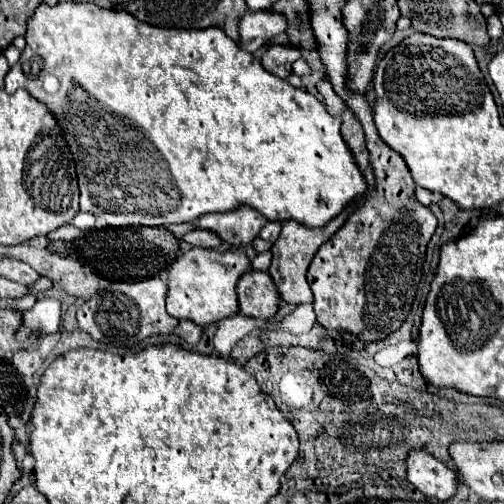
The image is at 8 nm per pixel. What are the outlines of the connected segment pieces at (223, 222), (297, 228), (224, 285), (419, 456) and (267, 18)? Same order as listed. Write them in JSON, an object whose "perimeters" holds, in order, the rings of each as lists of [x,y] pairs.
{"perimeters":[[[[240,207],[232,213],[220,215],[202,215],[192,223],[196,229],[214,231],[224,243],[240,247],[248,245],[254,237],[258,237],[260,229],[266,225],[262,215],[252,207]]],[[[350,205],[350,207],[344,209],[338,217],[334,217],[330,223],[326,223],[324,227],[318,227],[318,229],[302,227],[302,225],[296,223],[296,221],[284,221],[284,223],[282,223],[280,237],[278,237],[278,241],[276,241],[276,243],[272,245],[272,249],[270,249],[270,251],[272,251],[272,263],[270,263],[270,267],[268,267],[268,273],[272,275],[272,279],[274,279],[274,283],[276,283],[280,301],[290,303],[290,305],[312,303],[312,291],[310,291],[310,285],[308,285],[308,281],[306,281],[308,265],[310,265],[314,253],[344,225],[344,221],[348,219],[352,207],[354,207],[354,205]]],[[[192,247],[190,251],[182,253],[168,269],[168,277],[166,277],[168,315],[176,319],[190,319],[200,327],[234,317],[238,313],[236,283],[248,269],[250,269],[250,261],[242,251],[230,249],[224,253],[218,253],[214,249]]],[[[410,451],[408,459],[408,481],[424,495],[438,501],[448,501],[456,495],[458,479],[456,471],[434,459],[428,451]]],[[[250,11],[240,19],[240,49],[254,53],[270,37],[284,33],[288,21],[272,11]]]]}

